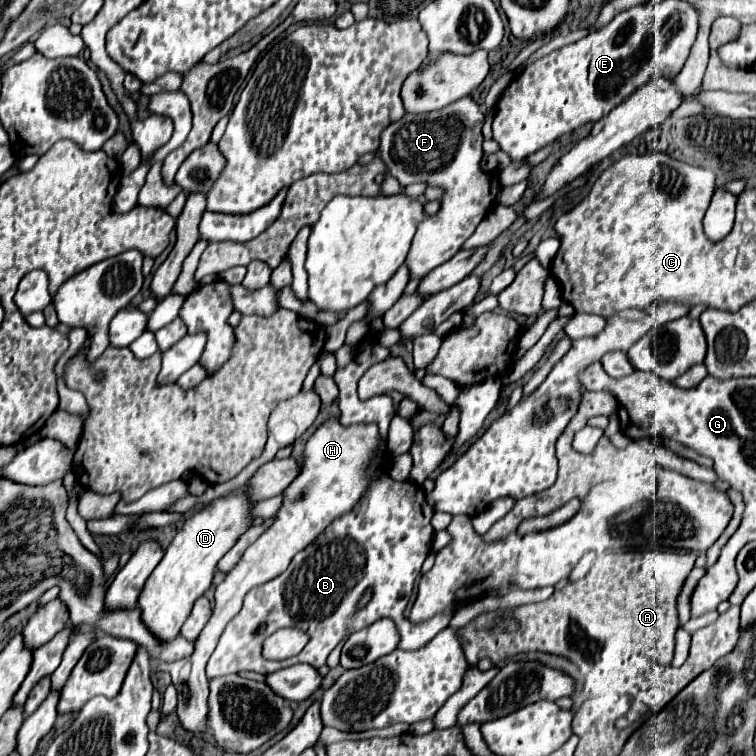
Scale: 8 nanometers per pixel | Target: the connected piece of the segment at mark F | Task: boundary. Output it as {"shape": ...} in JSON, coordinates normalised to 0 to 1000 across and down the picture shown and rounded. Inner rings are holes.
{"shape":[[[615,128],[581,147],[557,149],[557,152],[536,149],[528,160],[517,163],[504,176],[504,194],[501,194],[504,208],[512,218],[512,226],[530,245],[565,242],[565,247],[586,250],[581,279],[573,287],[562,290],[549,308],[549,316],[538,340],[538,353],[544,358],[545,370],[538,376],[533,390],[550,386],[557,372],[552,366],[562,366],[578,351],[594,345],[610,329],[612,321],[615,321],[612,329],[647,324],[684,287],[676,274],[665,274],[665,271],[655,274],[655,263],[663,253],[660,226],[644,229],[636,224],[639,157],[642,152],[634,144],[634,139],[623,128]]]}

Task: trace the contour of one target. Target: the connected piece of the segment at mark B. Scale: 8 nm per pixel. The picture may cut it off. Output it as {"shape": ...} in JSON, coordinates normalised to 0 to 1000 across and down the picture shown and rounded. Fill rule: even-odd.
{"shape":[[[509,626],[496,628],[496,631],[485,628],[485,634],[491,634],[485,649],[478,655],[475,665],[462,679],[438,689],[433,694],[433,700],[411,721],[406,721],[401,729],[396,729],[372,763],[364,763],[364,766],[353,769],[351,774],[343,774],[327,784],[321,806],[303,821],[303,827],[298,829],[295,840],[290,843],[290,851],[274,877],[276,898],[292,896],[292,893],[306,893],[306,890],[319,890],[319,888],[337,888],[343,893],[356,893],[366,885],[385,882],[390,877],[409,877],[422,885],[430,880],[435,864],[446,856],[446,851],[454,845],[459,832],[470,835],[470,832],[485,829],[488,824],[507,819],[507,816],[515,816],[525,824],[525,835],[530,840],[530,858],[554,858],[554,856],[565,853],[581,835],[586,835],[594,827],[604,803],[597,803],[554,827],[546,827],[533,813],[538,795],[544,790],[544,782],[546,782],[549,763],[557,758],[557,747],[570,729],[570,713],[573,713],[573,697],[567,692],[573,673],[562,665],[560,647],[544,636],[530,636],[530,639],[520,636]],[[485,776],[493,776],[493,792],[488,795],[488,800],[483,806],[472,808],[472,795],[478,792],[478,784]],[[343,827],[351,827],[348,837],[340,837]],[[369,829],[396,829],[411,845],[396,866],[377,872],[377,874],[353,874],[345,866],[348,848],[358,837],[364,837]]]}

